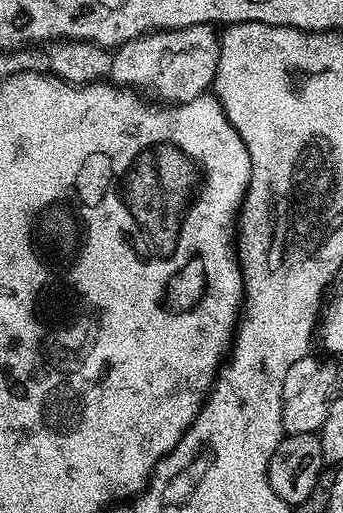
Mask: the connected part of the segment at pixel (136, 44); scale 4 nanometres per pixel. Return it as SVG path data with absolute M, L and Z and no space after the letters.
M210 25L151 31L117 47L110 56L109 78L120 87L137 89L142 93L151 91L155 100L166 105L187 103L211 90L218 69L219 42L219 32Z

